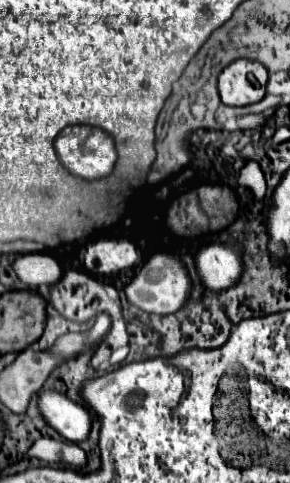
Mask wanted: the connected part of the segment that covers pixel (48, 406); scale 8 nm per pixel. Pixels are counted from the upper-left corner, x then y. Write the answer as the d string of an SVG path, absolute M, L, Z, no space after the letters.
M42 390L38 394L38 410L44 422L68 442L84 442L92 430L92 412L86 404L70 400L58 390Z

